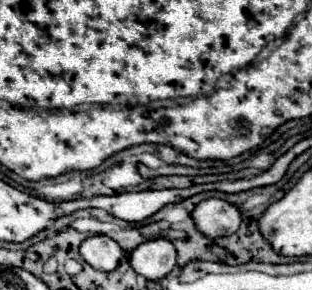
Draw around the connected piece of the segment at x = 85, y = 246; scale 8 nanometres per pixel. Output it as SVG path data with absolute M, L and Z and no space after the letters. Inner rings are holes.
M94 235L94 237L88 237L88 239L82 241L80 255L94 269L108 273L108 271L114 271L118 267L124 251L110 237Z

